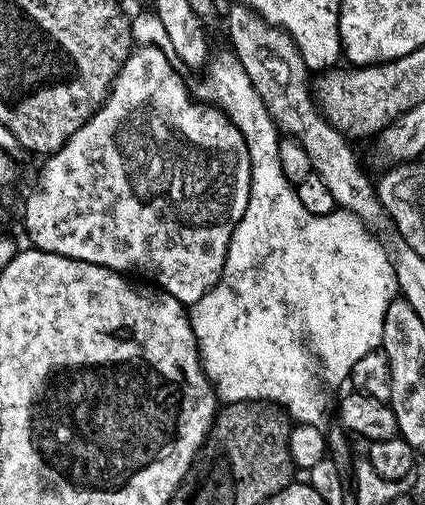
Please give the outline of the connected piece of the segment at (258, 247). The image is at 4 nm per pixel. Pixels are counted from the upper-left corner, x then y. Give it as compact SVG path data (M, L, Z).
M232 51L224 52L214 52L207 62L209 93L213 96L214 103L225 112L224 116L232 121L237 132L243 135L243 139L247 143L251 159L251 187L247 199L247 211L243 211L243 219L239 219L239 223L231 235L231 243L227 247L227 259L223 263L221 277L215 283L215 287L211 287L211 291L207 291L207 295L203 295L203 299L199 299L188 310L189 322L195 331L197 350L201 353L201 365L205 368L205 378L216 388L218 398L272 403L284 410L294 422L302 425L321 425L324 422L325 412L329 409L329 389L325 386L325 381L329 385L337 385L344 377L346 380L352 374L355 363L359 363L359 359L363 359L363 355L382 348L383 323L387 315L387 307L399 293L397 275L393 270L393 258L390 250L386 246L384 249L373 238L376 236L355 214L334 211L327 215L311 215L311 211L307 211L307 207L303 207L303 203L299 203L297 190L287 179L287 175L283 175L283 163L279 161L281 137L277 125L271 119L263 99L259 99L259 91L255 91L255 87L251 87L251 79L247 79L247 71L243 71L237 56Z

